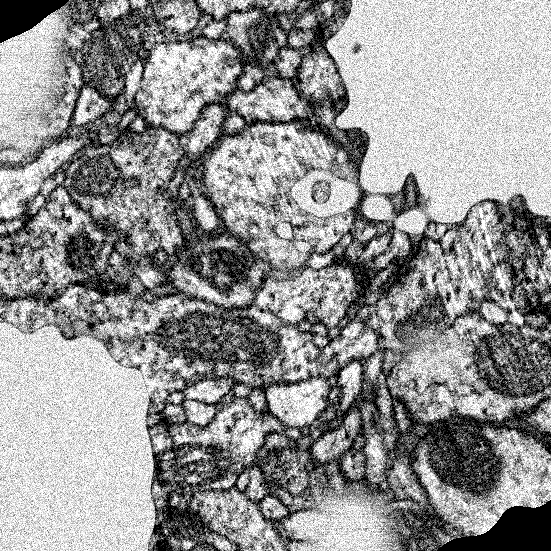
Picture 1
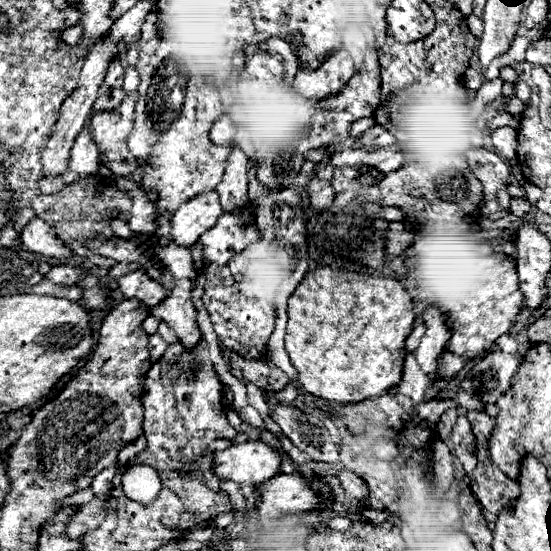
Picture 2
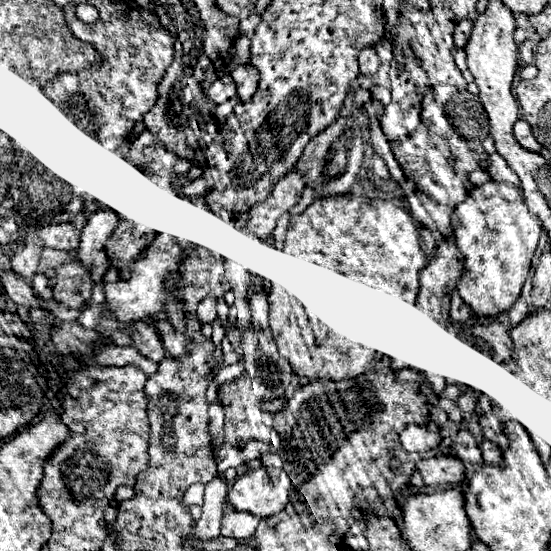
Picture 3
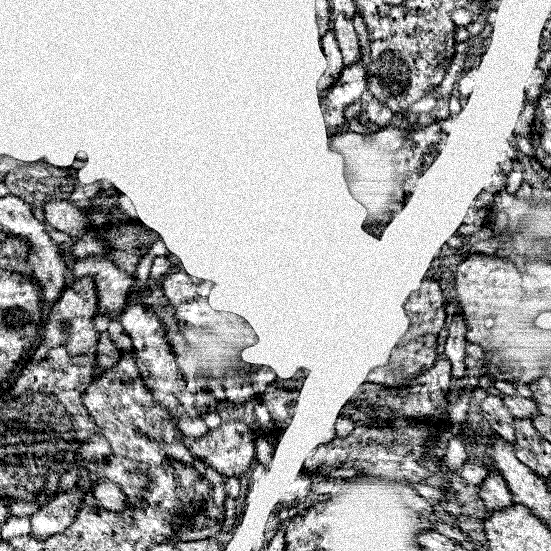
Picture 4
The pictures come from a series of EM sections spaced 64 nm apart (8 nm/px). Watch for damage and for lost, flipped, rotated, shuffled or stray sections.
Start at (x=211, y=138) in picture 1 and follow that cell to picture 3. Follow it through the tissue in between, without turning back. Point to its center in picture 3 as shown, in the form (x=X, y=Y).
(x=428, y=213)

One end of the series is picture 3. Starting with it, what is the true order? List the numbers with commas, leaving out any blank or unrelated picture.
3, 1, 2, 4

